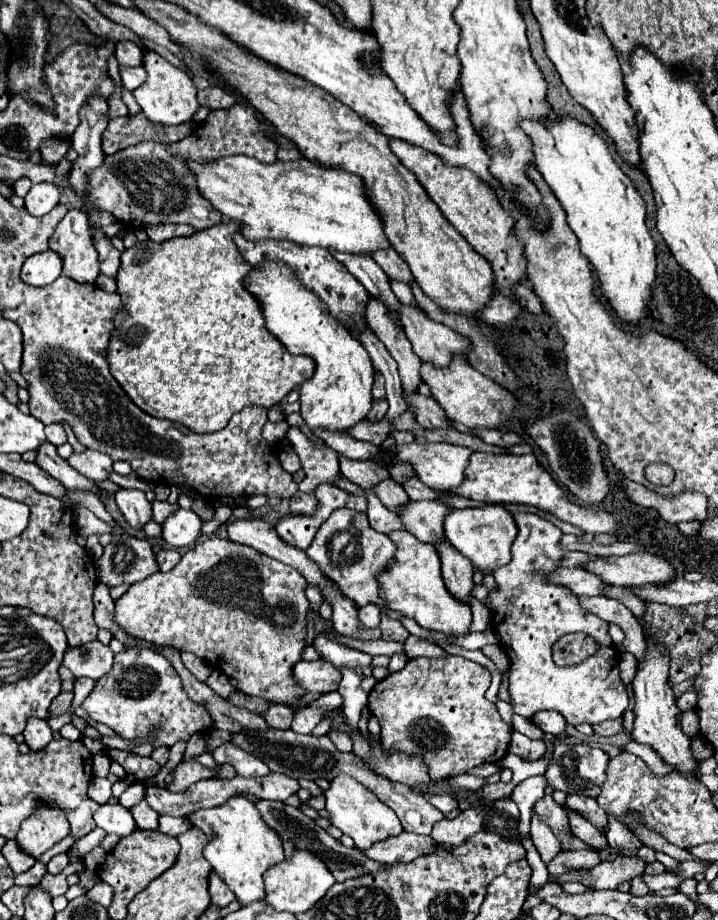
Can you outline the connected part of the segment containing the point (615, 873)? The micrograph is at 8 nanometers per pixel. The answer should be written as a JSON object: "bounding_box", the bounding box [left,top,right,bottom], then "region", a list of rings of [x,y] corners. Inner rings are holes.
{"bounding_box":[555,855,645,889],"region":[[[619,855],[615,861],[601,861],[593,869],[567,871],[567,873],[555,877],[555,881],[559,885],[569,883],[569,881],[577,881],[577,883],[583,883],[591,889],[617,889],[621,883],[643,875],[643,869],[645,869],[643,859]]]}

